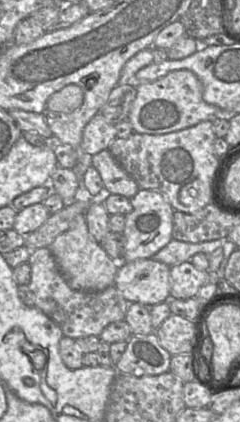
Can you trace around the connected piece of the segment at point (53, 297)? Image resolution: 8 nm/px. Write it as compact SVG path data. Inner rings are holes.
M48 247L32 251L28 260L31 267L31 280L28 287L35 295L35 307L52 319L62 330L65 337L77 340L88 336L100 336L111 323L125 319L129 303L115 285L100 292L84 292L72 289Z

